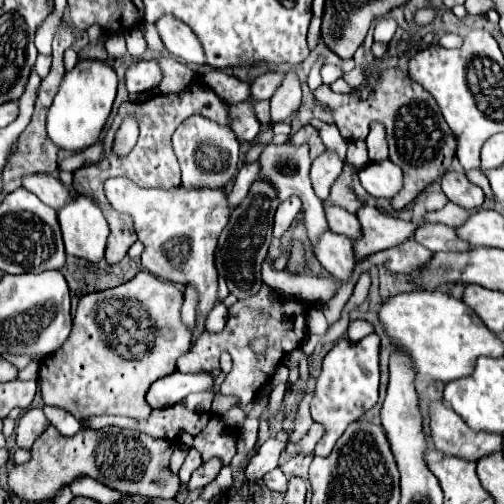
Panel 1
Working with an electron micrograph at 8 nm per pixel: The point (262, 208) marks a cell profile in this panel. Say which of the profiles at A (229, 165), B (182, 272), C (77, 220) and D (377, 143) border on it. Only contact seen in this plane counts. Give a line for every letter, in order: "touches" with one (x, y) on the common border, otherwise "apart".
A: apart
B: touches (217, 243)
C: apart
D: apart

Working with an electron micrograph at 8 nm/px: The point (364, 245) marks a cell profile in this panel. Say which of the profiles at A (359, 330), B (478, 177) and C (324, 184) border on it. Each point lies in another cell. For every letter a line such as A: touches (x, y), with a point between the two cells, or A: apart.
A: apart
B: apart
C: apart

